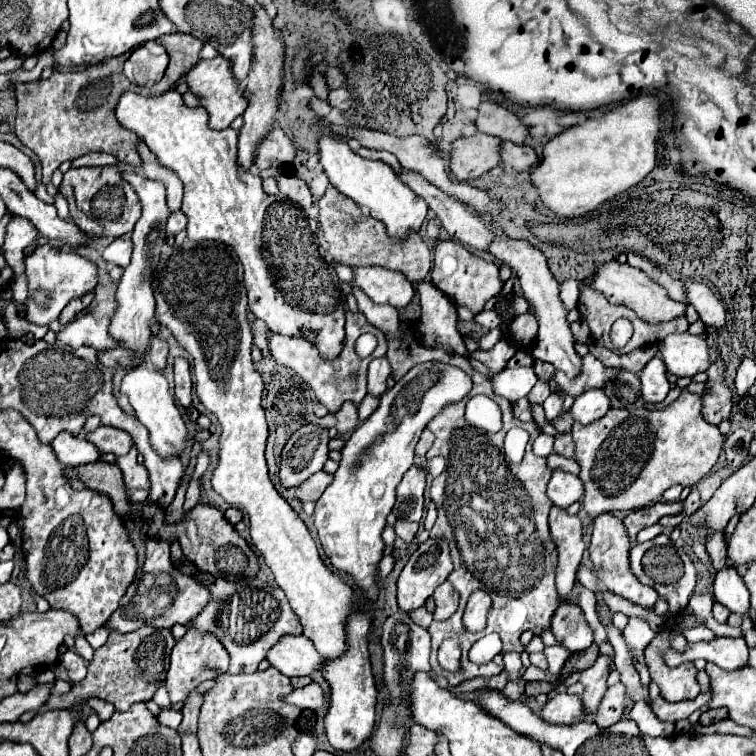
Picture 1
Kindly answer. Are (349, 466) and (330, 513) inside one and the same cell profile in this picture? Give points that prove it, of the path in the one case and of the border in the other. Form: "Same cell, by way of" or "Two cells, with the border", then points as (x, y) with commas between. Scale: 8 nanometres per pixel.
Same cell, by way of (340, 487)

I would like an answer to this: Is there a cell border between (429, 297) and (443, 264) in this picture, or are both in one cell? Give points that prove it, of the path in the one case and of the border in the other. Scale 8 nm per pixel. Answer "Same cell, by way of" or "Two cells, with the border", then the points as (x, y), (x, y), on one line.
Two cells, with the border (431, 281), (433, 287), (443, 292), (456, 305)

